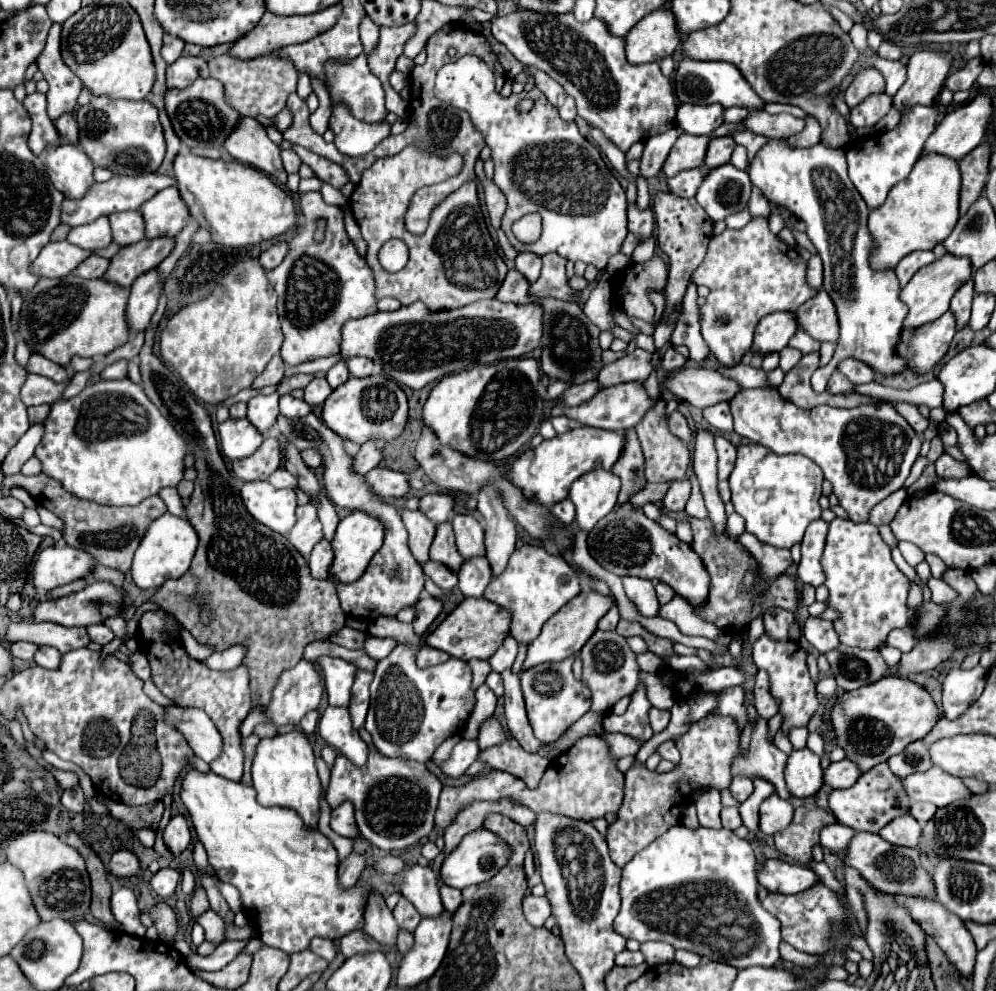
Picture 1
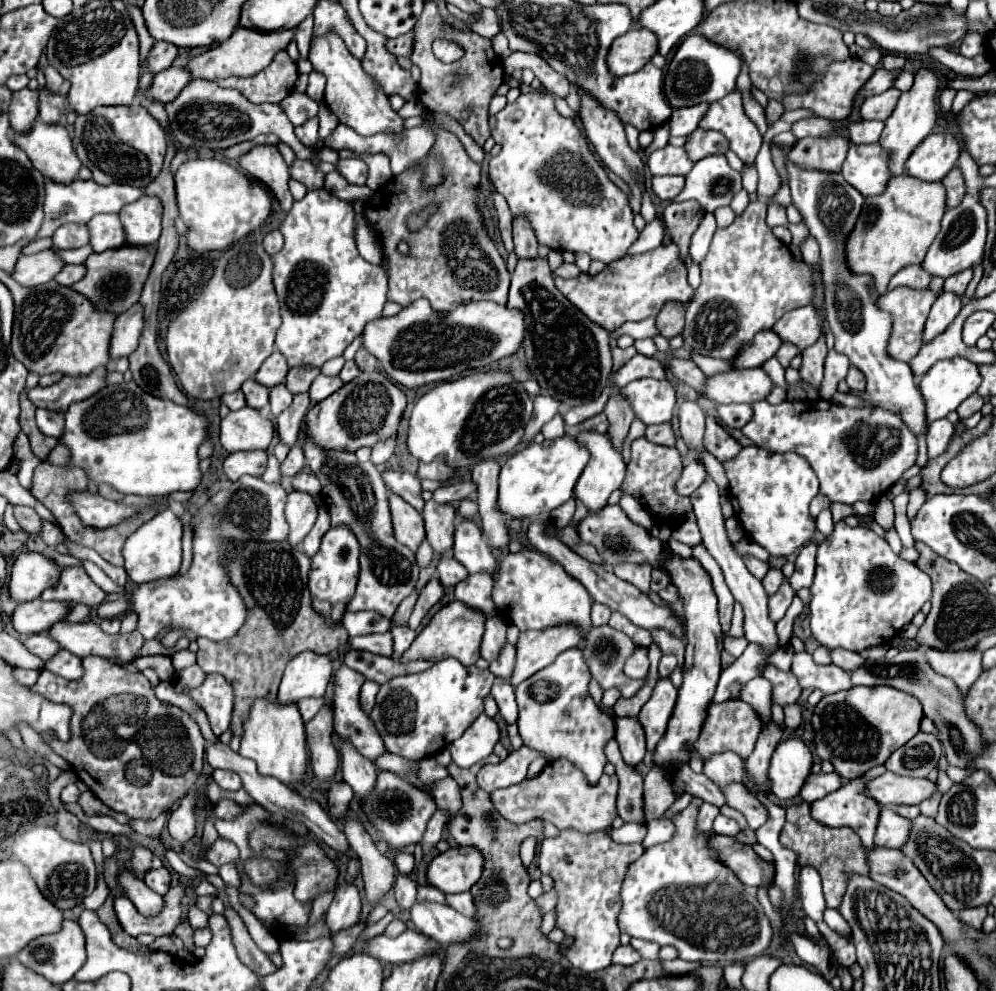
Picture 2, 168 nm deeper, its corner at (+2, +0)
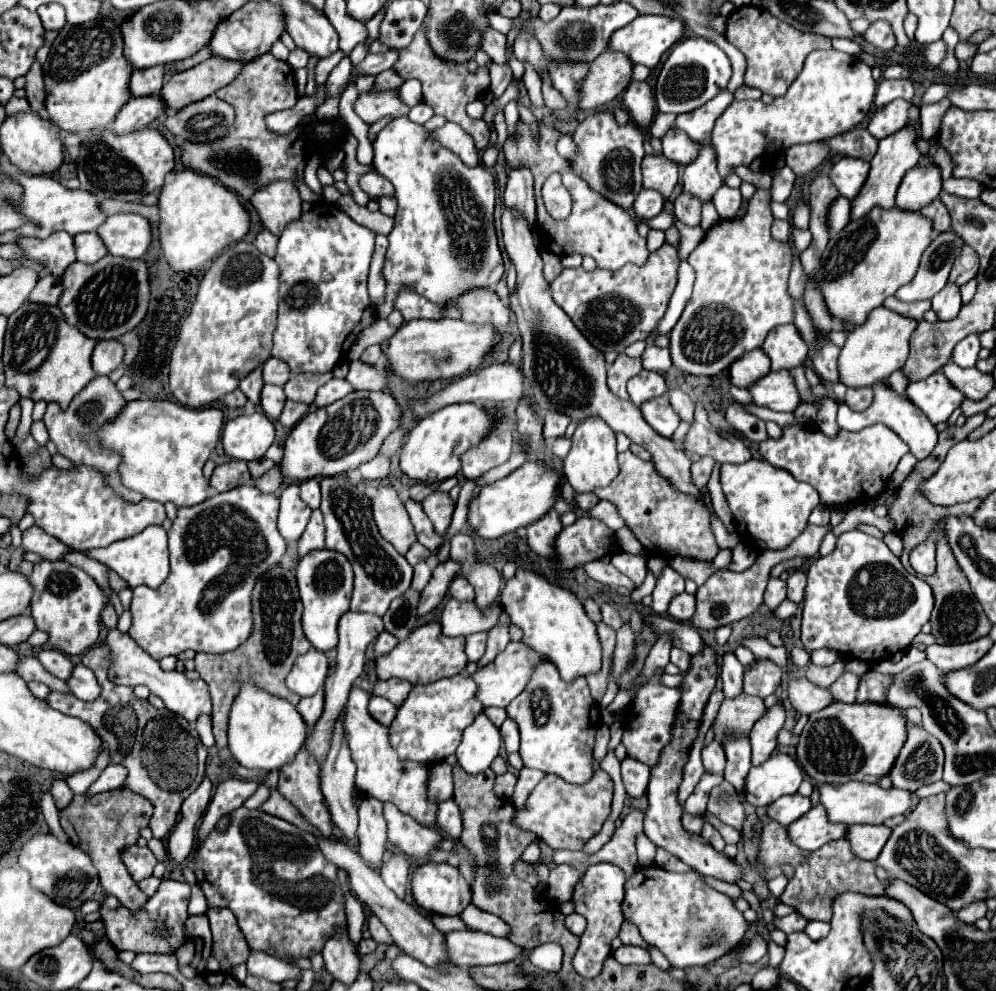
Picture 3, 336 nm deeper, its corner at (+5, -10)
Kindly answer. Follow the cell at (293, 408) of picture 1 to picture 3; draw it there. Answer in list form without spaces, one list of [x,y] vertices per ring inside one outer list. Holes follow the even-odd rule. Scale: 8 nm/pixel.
[[[265,386],[263,392],[261,392],[261,410],[265,412],[267,418],[271,420],[277,420],[279,414],[283,412],[283,406],[285,406],[285,392],[283,388],[275,388],[275,386]]]

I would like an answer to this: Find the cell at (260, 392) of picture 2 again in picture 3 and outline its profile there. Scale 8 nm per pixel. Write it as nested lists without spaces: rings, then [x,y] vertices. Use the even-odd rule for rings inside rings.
[[[261,368],[253,370],[247,378],[243,378],[243,380],[241,380],[241,384],[239,384],[239,388],[241,388],[241,392],[249,398],[249,402],[257,406],[257,404],[259,404],[259,400],[261,400],[261,390],[263,390]]]

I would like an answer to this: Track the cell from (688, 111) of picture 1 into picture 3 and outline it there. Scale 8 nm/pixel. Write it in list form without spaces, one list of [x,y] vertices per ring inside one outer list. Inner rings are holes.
[[[837,50],[811,52],[785,96],[775,98],[769,106],[761,100],[735,100],[715,120],[713,146],[717,150],[719,174],[725,178],[735,166],[749,166],[763,154],[767,142],[775,142],[777,150],[787,150],[793,144],[809,144],[851,130],[869,114],[873,96],[875,80],[863,60]]]

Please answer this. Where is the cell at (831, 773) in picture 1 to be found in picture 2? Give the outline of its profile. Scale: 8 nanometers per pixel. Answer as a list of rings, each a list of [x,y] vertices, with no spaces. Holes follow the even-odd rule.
[[[822,772],[820,774],[810,774],[798,796],[804,802],[814,802],[814,800],[820,800],[826,794],[838,790],[840,786],[842,786],[842,782],[840,782],[840,776],[836,772],[832,772],[832,774],[822,774]]]

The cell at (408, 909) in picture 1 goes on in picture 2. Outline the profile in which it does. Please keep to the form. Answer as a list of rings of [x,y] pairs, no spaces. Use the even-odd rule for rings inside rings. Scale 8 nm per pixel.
[[[398,874],[398,878],[394,880],[394,894],[396,894],[396,902],[400,904],[400,908],[404,910],[410,910],[412,904],[416,902],[416,882],[410,880],[408,876],[404,874]]]

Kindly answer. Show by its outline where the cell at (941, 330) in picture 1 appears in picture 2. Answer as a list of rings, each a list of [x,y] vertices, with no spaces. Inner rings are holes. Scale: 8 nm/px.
[[[942,292],[930,310],[924,330],[924,342],[930,342],[936,336],[940,336],[948,328],[948,324],[958,316],[960,308],[962,308],[962,298],[958,298],[958,294]]]

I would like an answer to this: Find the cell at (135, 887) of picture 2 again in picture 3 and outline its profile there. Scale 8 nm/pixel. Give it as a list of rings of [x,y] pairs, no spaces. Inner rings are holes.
[[[117,788],[117,790],[103,792],[103,794],[95,794],[93,798],[75,796],[71,806],[59,812],[61,826],[67,832],[71,844],[83,848],[91,856],[91,862],[99,872],[99,880],[101,880],[105,894],[115,896],[125,908],[133,912],[141,910],[143,904],[147,904],[149,896],[145,896],[141,888],[137,886],[137,882],[131,880],[131,874],[127,872],[119,854],[123,848],[133,846],[137,842],[139,830],[147,826],[151,812],[153,812],[151,802],[147,802],[143,796],[127,788]]]

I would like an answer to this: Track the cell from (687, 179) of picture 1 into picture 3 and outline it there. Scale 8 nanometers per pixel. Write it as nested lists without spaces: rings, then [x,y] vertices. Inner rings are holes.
[[[641,190],[633,204],[633,210],[639,218],[653,218],[663,210],[665,202],[667,198],[663,198],[657,190]]]

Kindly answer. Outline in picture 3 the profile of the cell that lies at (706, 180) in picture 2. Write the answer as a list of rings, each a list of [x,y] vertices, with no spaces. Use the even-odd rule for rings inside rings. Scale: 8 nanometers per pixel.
[[[701,146],[697,160],[683,172],[683,192],[701,202],[711,202],[721,186],[723,178],[717,172],[717,158],[709,146]]]

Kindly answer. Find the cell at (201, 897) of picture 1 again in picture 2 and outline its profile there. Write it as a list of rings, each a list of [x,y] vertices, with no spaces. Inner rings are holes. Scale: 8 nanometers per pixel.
[[[194,904],[190,906],[190,912],[188,912],[188,922],[192,926],[192,930],[198,930],[198,928],[208,928],[208,916],[198,910]]]

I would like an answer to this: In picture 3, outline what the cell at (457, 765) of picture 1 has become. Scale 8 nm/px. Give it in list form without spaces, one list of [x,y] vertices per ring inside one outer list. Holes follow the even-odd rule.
[[[479,714],[475,722],[463,732],[463,740],[455,752],[457,762],[469,774],[485,772],[499,754],[499,744],[499,728],[495,728],[485,714]]]

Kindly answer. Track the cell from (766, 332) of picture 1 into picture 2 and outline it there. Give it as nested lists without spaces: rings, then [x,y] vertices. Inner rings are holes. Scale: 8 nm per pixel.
[[[762,330],[754,336],[750,344],[742,348],[742,352],[738,352],[738,358],[734,358],[734,368],[742,370],[762,366],[768,358],[772,358],[778,352],[780,344],[782,340],[778,338],[778,334],[774,334],[772,330]]]

